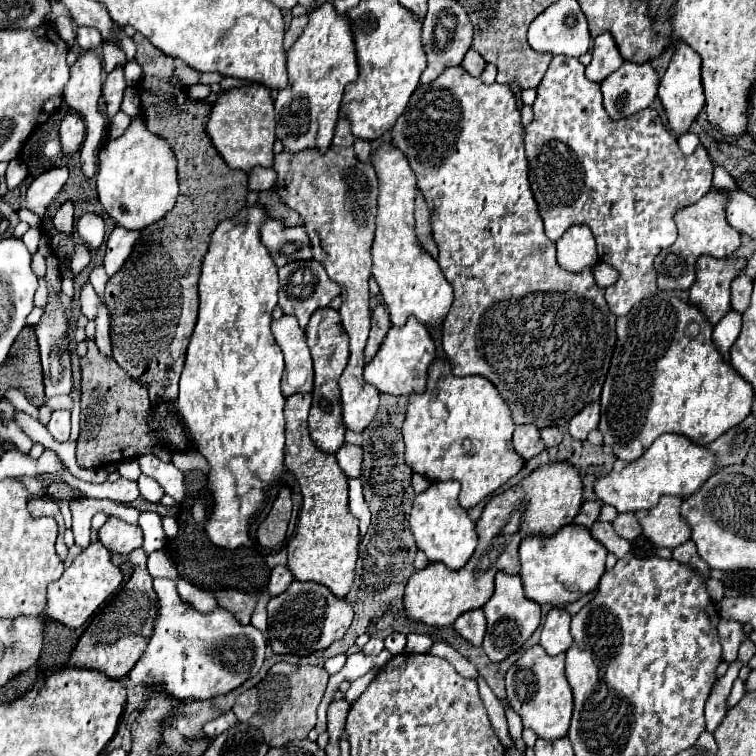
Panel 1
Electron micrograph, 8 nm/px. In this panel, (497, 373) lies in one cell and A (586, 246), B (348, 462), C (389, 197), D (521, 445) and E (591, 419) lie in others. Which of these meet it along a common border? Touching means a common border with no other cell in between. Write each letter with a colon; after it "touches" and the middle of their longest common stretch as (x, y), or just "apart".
A: touches (565, 268)
B: apart
C: touches (451, 288)
D: touches (531, 424)
E: touches (581, 410)

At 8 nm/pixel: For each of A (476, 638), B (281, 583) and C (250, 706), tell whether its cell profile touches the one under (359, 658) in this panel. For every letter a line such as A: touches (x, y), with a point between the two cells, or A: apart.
A: apart
B: apart
C: touches (320, 702)

